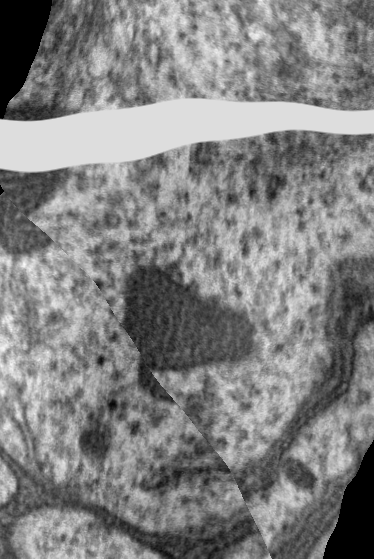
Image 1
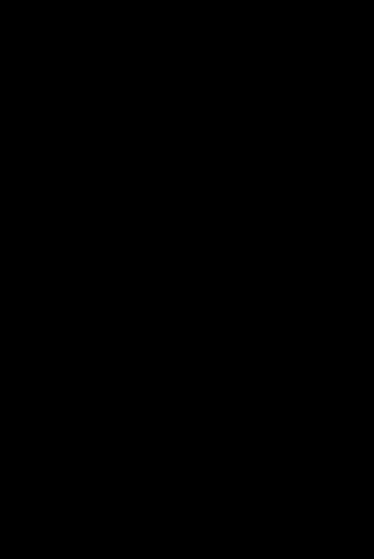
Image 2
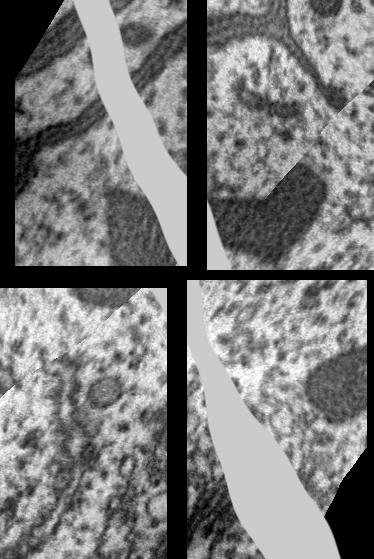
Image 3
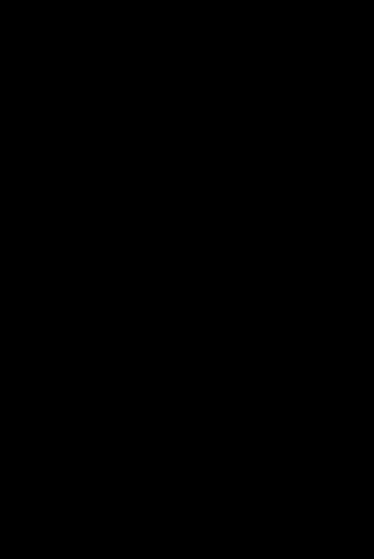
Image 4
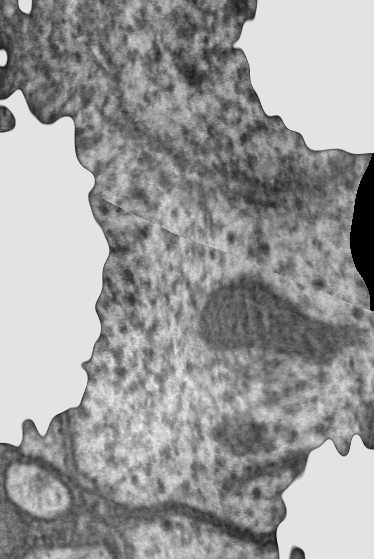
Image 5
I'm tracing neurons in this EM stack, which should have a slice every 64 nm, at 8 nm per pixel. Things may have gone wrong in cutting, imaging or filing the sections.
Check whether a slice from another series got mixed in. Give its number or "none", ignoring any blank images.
none

